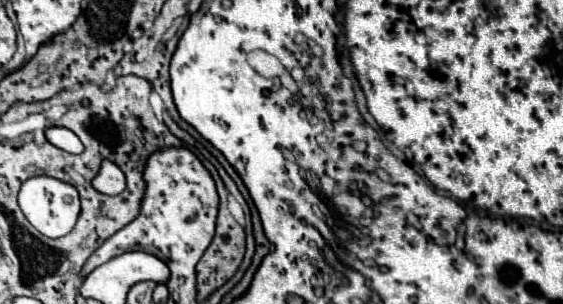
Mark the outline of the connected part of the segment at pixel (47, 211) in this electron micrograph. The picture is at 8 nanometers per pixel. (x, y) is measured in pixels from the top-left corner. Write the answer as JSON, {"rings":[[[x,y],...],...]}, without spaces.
{"rings":[[[31,176],[23,182],[19,190],[19,206],[25,218],[45,236],[57,238],[67,234],[73,228],[73,222],[79,216],[79,192],[71,184],[57,180],[53,176]]]}

